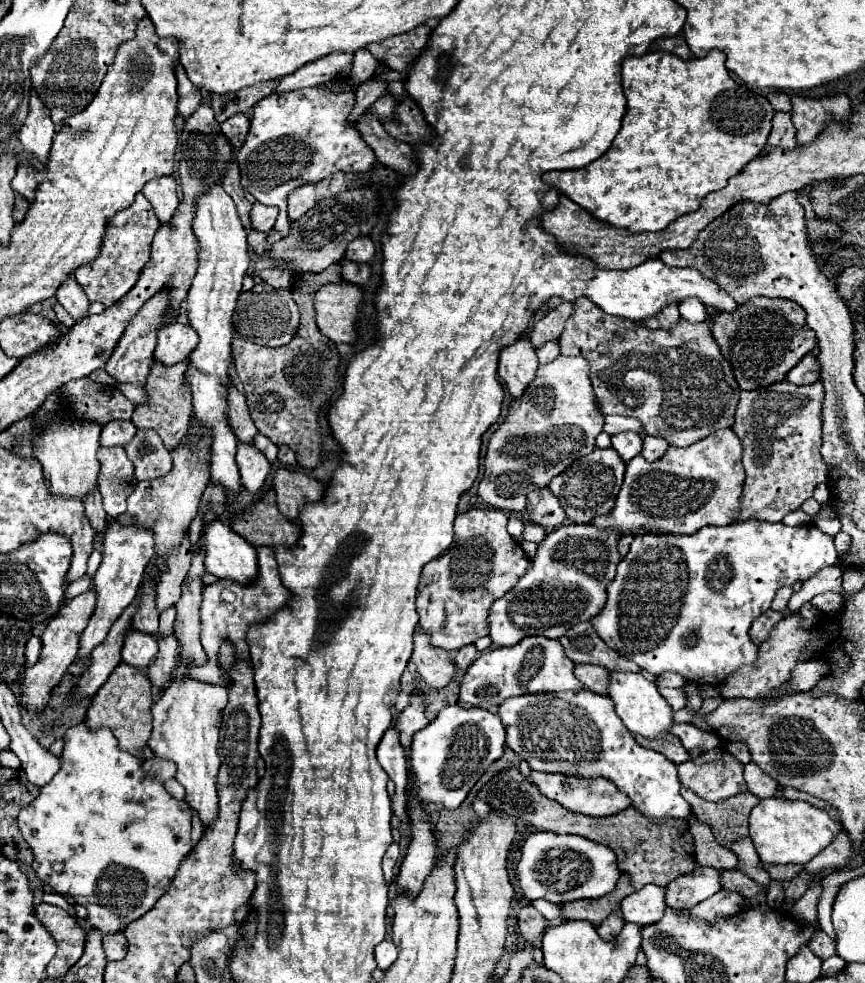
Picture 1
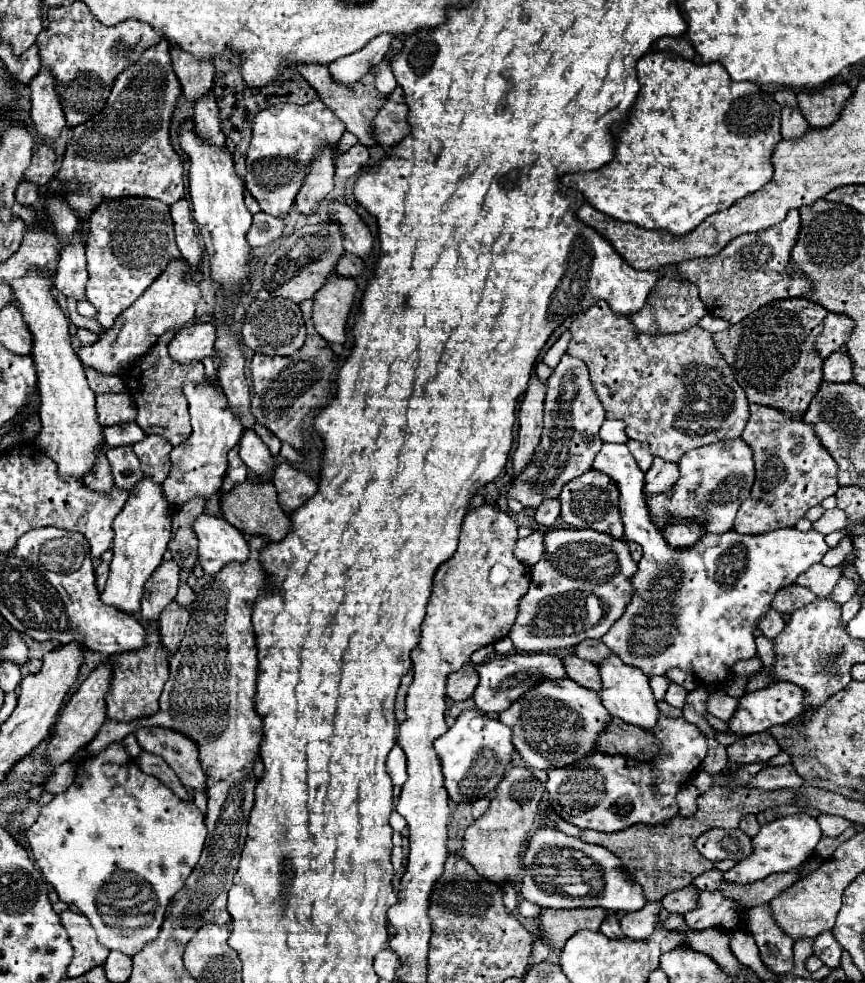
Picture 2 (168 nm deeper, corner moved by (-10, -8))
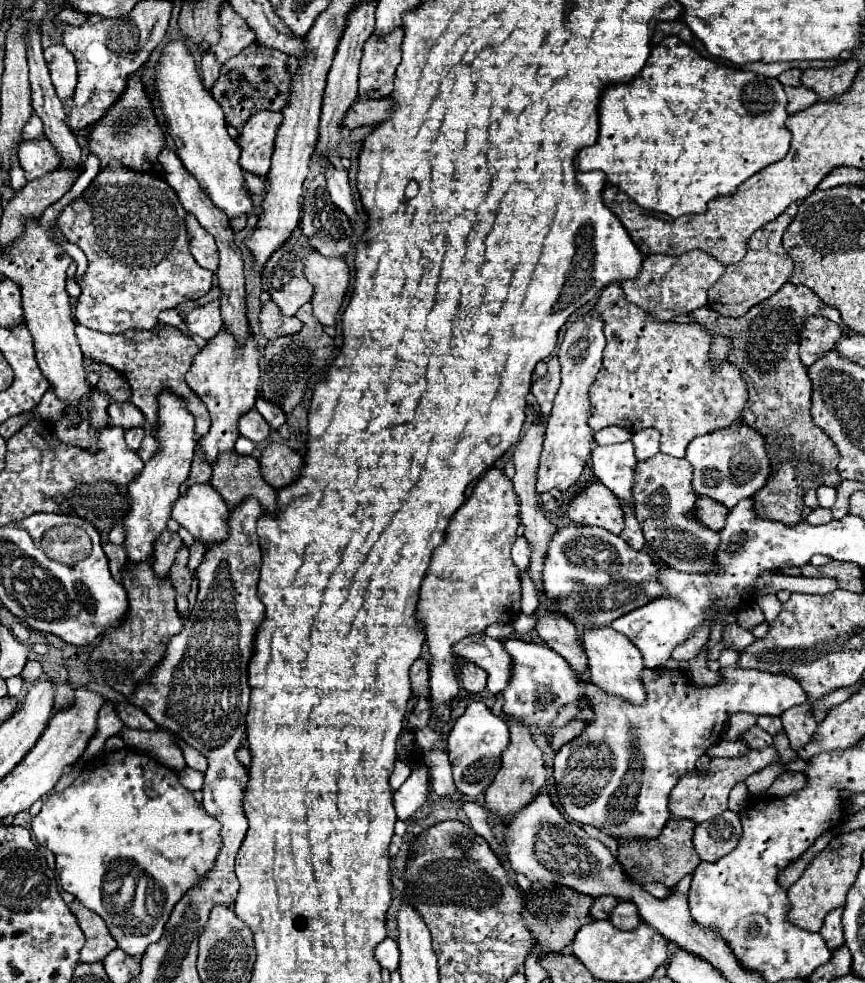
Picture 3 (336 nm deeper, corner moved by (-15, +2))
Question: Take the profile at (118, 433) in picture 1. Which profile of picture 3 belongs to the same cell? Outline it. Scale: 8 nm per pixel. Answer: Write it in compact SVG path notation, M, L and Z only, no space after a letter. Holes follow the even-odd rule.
M111 403L109 405L109 421L111 425L131 429L131 427L141 427L145 425L143 413L133 405L133 403Z

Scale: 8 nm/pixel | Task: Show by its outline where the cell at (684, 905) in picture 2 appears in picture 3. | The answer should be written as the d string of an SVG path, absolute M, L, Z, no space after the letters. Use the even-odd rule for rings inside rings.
M645 883L645 885L641 885L641 887L647 889L651 895L655 895L655 897L659 897L659 899L671 895L671 889L665 887L665 885L661 885L661 883Z

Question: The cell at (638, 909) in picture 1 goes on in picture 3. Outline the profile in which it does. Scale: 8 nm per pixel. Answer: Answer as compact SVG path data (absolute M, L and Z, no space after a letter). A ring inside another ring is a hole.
M621 901L621 903L611 911L609 921L615 923L615 927L619 927L621 931L633 931L633 929L637 929L637 925L641 925L639 911L637 911L635 903L631 903L631 901Z

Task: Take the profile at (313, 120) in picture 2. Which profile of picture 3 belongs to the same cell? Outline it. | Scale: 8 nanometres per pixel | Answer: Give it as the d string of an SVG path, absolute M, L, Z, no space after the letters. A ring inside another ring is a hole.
M259 111L243 125L239 133L239 145L241 167L245 171L265 179L271 167L271 155L275 151L275 137L281 121L281 111Z

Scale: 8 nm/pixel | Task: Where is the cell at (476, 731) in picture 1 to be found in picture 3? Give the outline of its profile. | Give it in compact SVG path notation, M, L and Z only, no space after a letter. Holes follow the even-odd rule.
M469 701L465 713L453 723L447 739L447 753L453 767L453 779L457 789L467 797L479 797L493 783L499 767L501 753L509 743L509 725L501 715L495 715L485 703Z

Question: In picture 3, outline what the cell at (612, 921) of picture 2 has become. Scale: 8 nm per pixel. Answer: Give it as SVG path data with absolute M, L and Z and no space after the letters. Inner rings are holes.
M603 895L603 897L597 897L593 907L591 907L591 915L593 919L607 919L607 915L617 907L619 899L611 897L611 895Z

